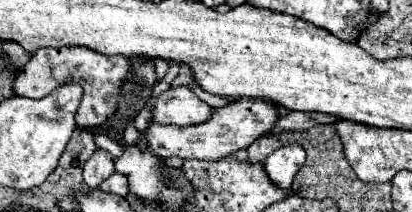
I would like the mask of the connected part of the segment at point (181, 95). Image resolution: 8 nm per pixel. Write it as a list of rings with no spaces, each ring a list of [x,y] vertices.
[[[170,87],[164,91],[152,111],[152,121],[166,125],[198,125],[212,117],[212,107],[198,99],[188,87]]]

